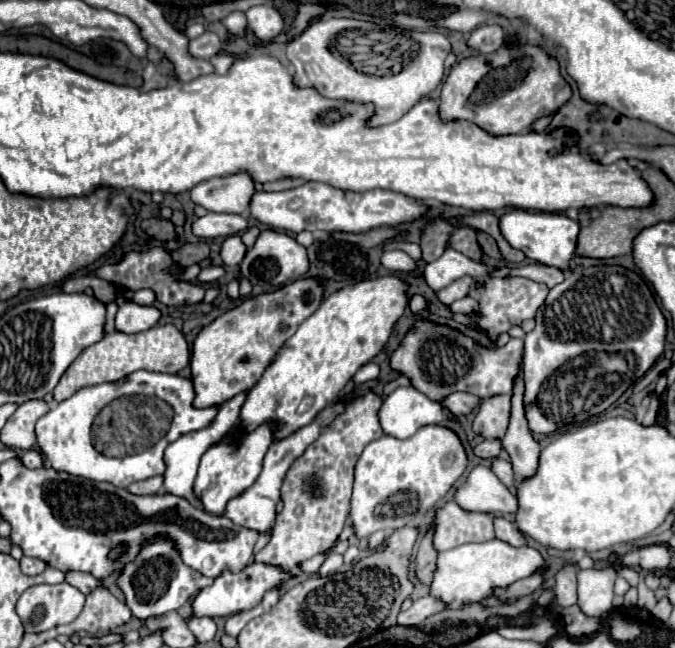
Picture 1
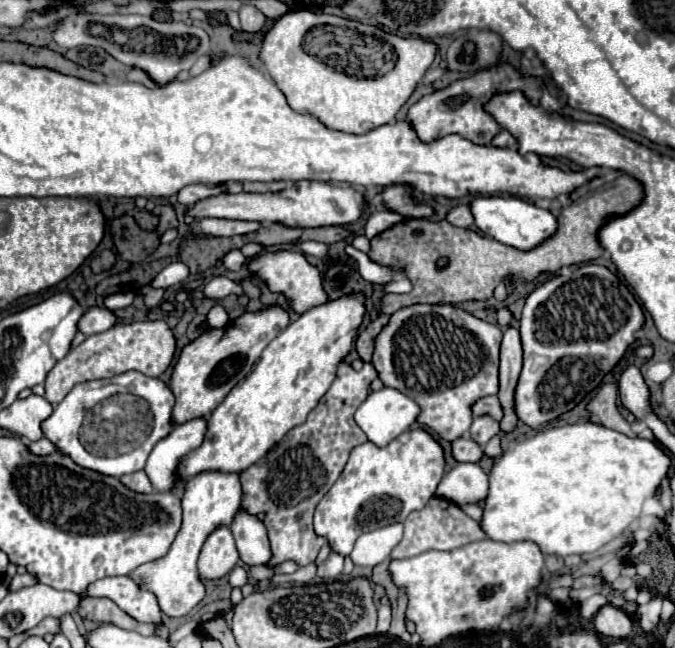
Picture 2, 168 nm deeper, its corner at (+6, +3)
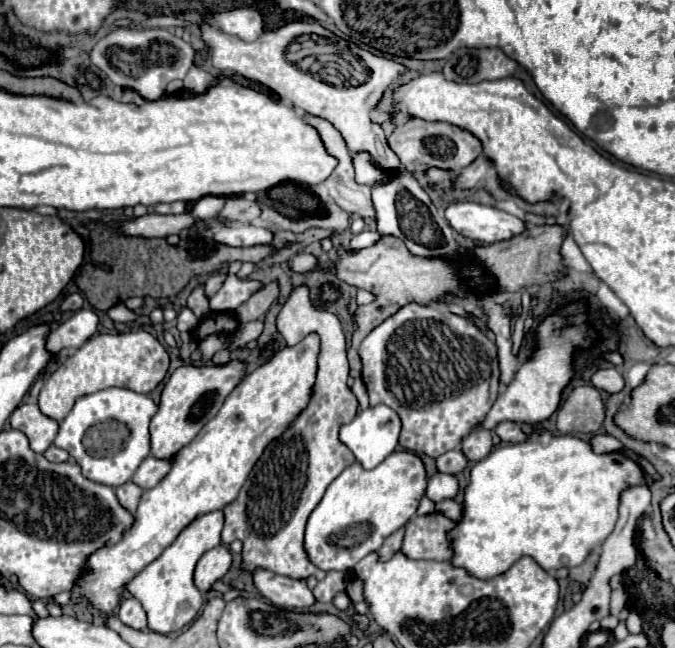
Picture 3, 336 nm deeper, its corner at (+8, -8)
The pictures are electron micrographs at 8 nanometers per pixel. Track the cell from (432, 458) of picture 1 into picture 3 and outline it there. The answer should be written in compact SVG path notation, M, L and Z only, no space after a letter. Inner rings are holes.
M409 451L391 453L371 471L363 471L359 463L349 465L327 487L321 503L307 519L303 547L309 561L323 571L351 571L359 559L377 551L391 533L415 515L425 487L425 467L421 459Z

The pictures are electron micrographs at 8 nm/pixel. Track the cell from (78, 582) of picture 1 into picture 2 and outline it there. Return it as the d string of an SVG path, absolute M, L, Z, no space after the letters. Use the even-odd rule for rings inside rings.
M131 576L95 580L87 586L87 594L111 598L119 608L123 608L137 622L155 624L155 626L163 624L163 612L157 604L157 598L151 592L137 588Z

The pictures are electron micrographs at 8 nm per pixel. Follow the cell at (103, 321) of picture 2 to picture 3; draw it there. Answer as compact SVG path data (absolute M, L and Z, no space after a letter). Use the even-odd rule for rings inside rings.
M79 309L65 323L47 335L45 349L57 355L63 347L81 347L97 331L97 315L93 309Z

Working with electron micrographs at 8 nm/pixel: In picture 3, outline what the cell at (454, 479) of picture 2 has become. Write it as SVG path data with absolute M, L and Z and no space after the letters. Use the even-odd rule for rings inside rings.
M435 473L433 477L429 477L427 481L427 489L425 495L431 501L443 501L443 499L453 499L459 491L459 483L453 475L447 473Z

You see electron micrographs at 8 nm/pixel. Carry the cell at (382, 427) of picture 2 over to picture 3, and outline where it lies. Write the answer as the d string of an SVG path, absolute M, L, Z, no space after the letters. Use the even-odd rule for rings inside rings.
M379 405L379 407L369 407L365 411L359 411L351 423L343 425L341 431L339 431L339 441L353 453L355 461L363 469L373 469L389 453L395 451L397 441L399 441L399 431L401 431L399 415L395 415L395 411L391 411L391 407Z

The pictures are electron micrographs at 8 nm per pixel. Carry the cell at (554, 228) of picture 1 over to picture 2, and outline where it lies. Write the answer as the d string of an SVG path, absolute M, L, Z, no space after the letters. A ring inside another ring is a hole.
M479 196L471 202L471 212L475 216L475 226L479 230L499 240L501 244L513 246L523 252L537 248L543 240L547 240L557 230L557 218L549 210L539 208L515 196Z

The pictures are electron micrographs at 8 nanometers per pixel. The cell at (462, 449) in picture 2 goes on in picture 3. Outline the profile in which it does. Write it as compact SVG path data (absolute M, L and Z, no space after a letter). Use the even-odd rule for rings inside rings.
M451 449L451 451L443 453L441 457L437 457L437 469L441 473L455 475L455 473L461 473L465 469L465 465L467 465L467 459L461 453L461 449Z

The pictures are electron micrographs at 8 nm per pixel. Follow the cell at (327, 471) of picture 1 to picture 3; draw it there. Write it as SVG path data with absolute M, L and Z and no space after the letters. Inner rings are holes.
M297 287L289 295L277 317L277 329L289 347L303 341L307 333L319 335L321 349L317 357L317 379L307 407L287 425L281 437L265 447L235 503L223 509L225 525L221 531L221 543L231 543L235 539L243 543L241 567L249 573L261 567L291 579L307 579L309 575L315 575L317 581L321 581L325 571L319 571L307 559L307 553L303 551L303 531L309 513L321 501L327 485L345 467L355 463L351 451L339 443L339 427L341 421L351 421L355 417L359 403L347 387L349 363L341 323L333 313L313 309L307 287Z

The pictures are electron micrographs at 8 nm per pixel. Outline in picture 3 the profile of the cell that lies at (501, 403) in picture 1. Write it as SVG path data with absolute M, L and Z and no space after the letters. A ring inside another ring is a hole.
M473 431L461 441L461 451L469 461L481 461L491 453L491 431Z

